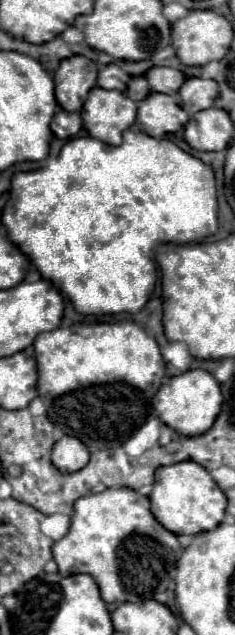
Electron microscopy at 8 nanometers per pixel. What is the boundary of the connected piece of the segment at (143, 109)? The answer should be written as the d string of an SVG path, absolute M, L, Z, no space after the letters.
M150 93L144 101L138 103L136 125L140 131L150 133L152 137L164 137L166 133L180 131L188 121L188 113L176 105L174 97L164 93Z

